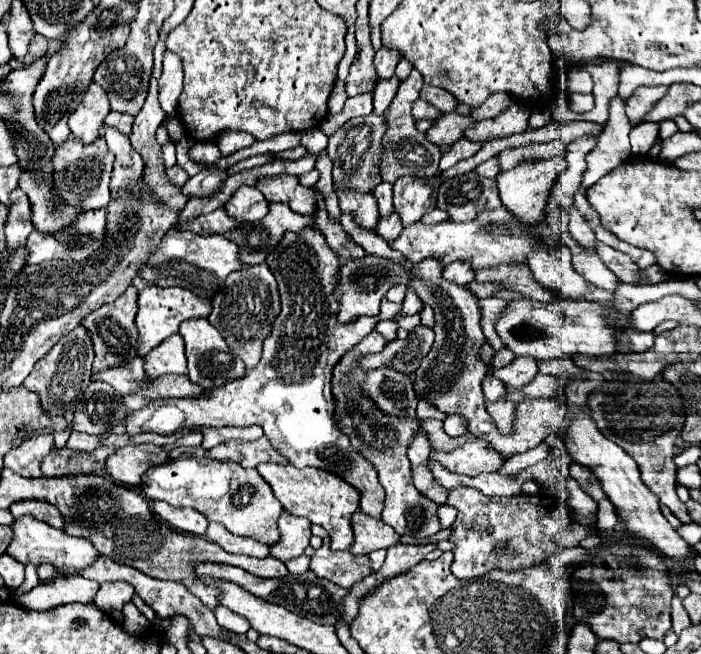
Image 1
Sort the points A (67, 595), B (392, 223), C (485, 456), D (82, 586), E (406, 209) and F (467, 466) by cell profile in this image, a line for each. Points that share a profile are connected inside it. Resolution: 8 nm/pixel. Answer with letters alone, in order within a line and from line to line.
A D
B
C F
E

